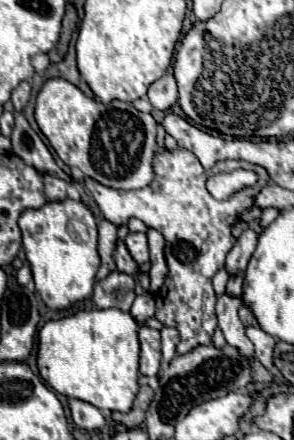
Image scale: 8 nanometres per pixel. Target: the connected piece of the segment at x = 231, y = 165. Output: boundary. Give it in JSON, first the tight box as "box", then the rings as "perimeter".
{"box":[84,148,270,354],"perimeter":[[[186,148],[162,150],[154,156],[154,180],[138,190],[116,190],[108,188],[92,178],[84,178],[84,184],[90,196],[96,200],[100,212],[114,226],[128,224],[130,218],[142,220],[148,228],[162,232],[166,246],[164,258],[168,264],[168,278],[164,288],[156,294],[156,318],[164,326],[174,326],[180,332],[178,354],[188,354],[196,346],[212,344],[212,334],[216,330],[216,294],[212,290],[214,274],[224,266],[224,258],[230,248],[236,244],[232,236],[232,226],[240,220],[240,212],[246,212],[254,206],[254,196],[260,192],[258,186],[238,192],[226,202],[218,202],[206,190],[206,180],[218,172],[232,172],[238,168],[248,168],[258,172],[260,184],[268,184],[270,176],[262,166],[248,164],[244,160],[224,160],[218,162],[212,170],[204,170],[198,158]]]}

